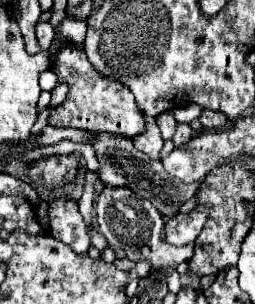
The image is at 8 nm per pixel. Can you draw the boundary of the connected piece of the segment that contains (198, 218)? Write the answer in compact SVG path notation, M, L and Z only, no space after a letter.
M197 207L187 215L177 213L165 225L165 241L169 245L189 245L197 239L207 219L207 209Z

